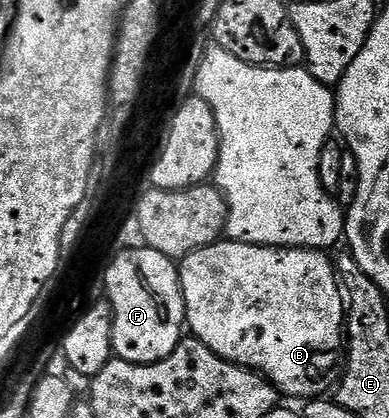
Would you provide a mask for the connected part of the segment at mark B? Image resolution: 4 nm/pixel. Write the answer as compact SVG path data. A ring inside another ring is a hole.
M217 241L208 247L203 247L179 260L180 284L184 294L184 313L186 327L200 342L226 361L236 363L239 367L246 367L249 371L256 371L264 376L281 396L293 395L299 401L311 401L323 396L328 386L331 388L337 382L338 372L342 367L342 356L346 351L346 328L344 316L346 314L346 300L342 294L340 280L336 274L333 260L327 259L325 252L311 247L259 247L253 243L238 243L235 241Z

